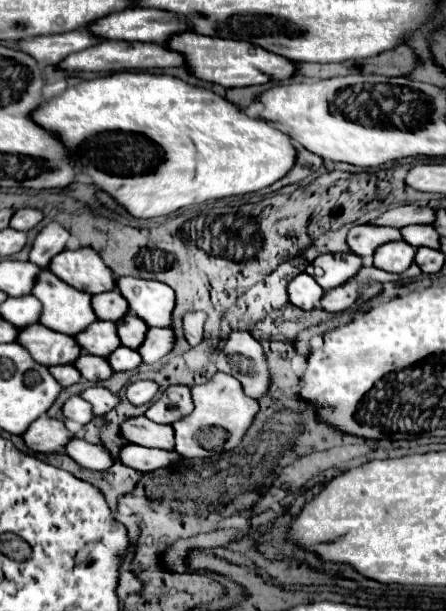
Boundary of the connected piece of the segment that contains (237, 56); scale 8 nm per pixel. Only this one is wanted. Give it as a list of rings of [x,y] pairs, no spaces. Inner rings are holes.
[[[185,32],[185,34],[173,36],[167,42],[167,46],[171,50],[181,52],[187,58],[187,66],[197,78],[205,82],[221,84],[225,88],[281,82],[297,74],[295,62],[287,62],[287,58],[279,58],[277,54],[271,54],[269,50],[261,50],[261,46],[251,46],[249,42],[239,42],[239,40],[229,40],[229,38],[211,38],[211,36],[203,36],[195,32]]]

